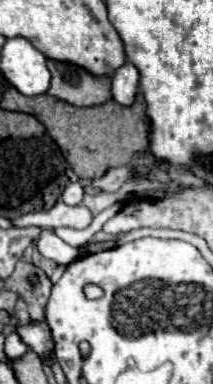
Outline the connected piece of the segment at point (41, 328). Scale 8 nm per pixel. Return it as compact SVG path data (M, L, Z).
M31 323L27 327L17 329L17 333L21 335L21 339L37 353L47 357L47 353L53 349L53 341L51 341L51 333L49 327L45 323Z

